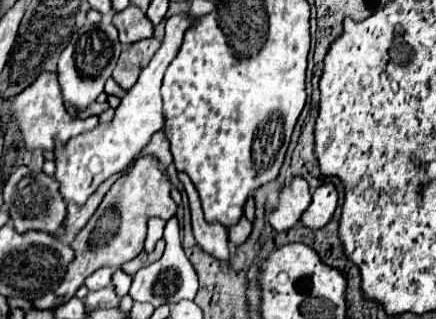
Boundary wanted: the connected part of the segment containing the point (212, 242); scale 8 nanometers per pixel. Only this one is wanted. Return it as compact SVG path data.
M179 173L181 183L185 185L187 197L189 197L189 207L191 207L191 221L193 221L193 235L199 247L203 247L205 253L219 261L229 261L229 233L223 225L219 223L207 223L203 217L199 193L191 179L185 173Z

